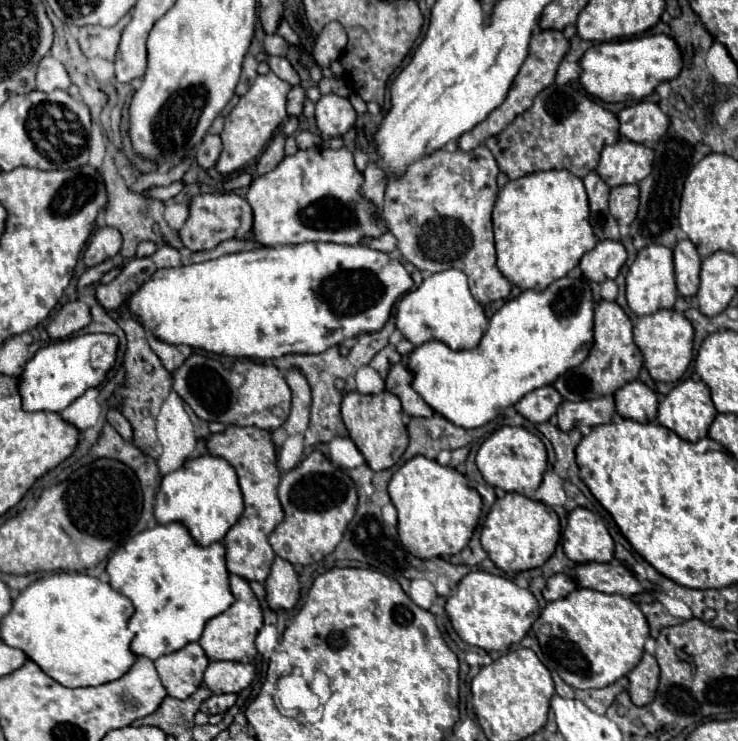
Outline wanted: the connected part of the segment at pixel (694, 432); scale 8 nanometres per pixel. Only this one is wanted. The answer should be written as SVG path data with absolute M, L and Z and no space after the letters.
M683 380L659 404L659 424L673 430L687 442L707 436L717 410L705 382Z

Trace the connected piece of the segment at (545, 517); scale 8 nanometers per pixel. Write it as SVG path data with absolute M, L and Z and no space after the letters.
M507 492L503 498L497 498L481 530L483 550L503 572L523 572L543 566L555 552L559 538L561 524L555 510L545 506L543 502L535 502L527 496L513 492Z

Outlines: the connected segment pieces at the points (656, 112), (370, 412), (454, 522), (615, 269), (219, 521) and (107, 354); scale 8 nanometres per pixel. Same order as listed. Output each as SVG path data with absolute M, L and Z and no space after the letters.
M647 100L623 108L617 118L621 124L621 136L641 144L661 140L669 128L669 116L655 102Z
M349 392L343 398L341 414L343 414L343 422L349 430L351 440L357 444L359 452L365 456L367 464L373 470L387 470L399 462L399 458L403 456L409 444L409 434L403 424L401 402L395 394L391 392L381 392L381 394Z
M415 456L407 460L391 478L389 482L389 496L399 512L399 540L401 544L417 558L437 558L437 556L453 556L461 552L479 522L481 516L481 496L475 488L469 486L467 478L459 474L451 466L441 466L437 460L427 460L425 456Z
M601 240L591 252L581 258L579 268L583 270L585 278L601 284L607 278L615 278L625 260L627 250L619 240Z
M199 456L187 460L179 470L163 476L159 494L155 500L155 518L159 524L181 522L189 528L191 536L201 544L209 546L221 542L227 530L243 514L243 494L237 482L235 468L219 456Z
M81 334L41 348L25 364L21 374L19 392L23 398L23 410L29 412L65 410L85 390L97 388L105 380L107 372L115 366L117 350L119 350L119 338L115 334Z

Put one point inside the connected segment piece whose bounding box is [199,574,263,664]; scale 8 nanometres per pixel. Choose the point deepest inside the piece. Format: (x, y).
(230, 636)

